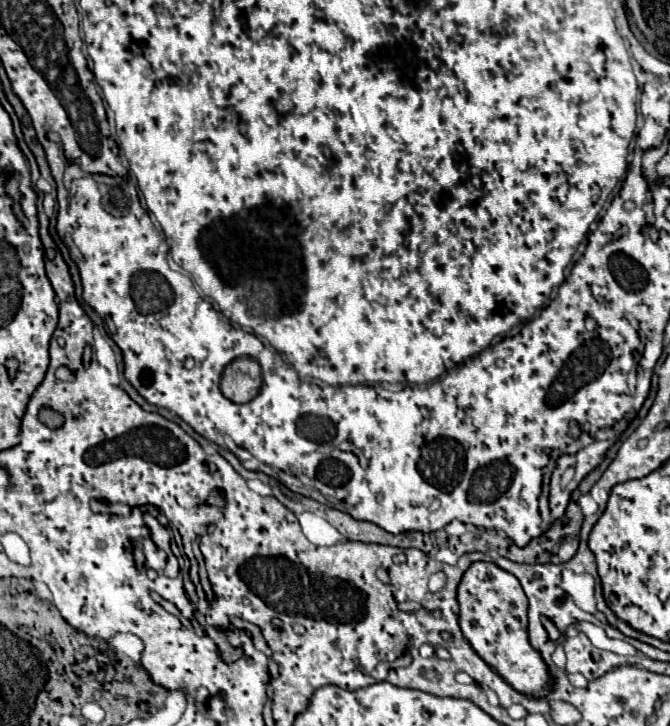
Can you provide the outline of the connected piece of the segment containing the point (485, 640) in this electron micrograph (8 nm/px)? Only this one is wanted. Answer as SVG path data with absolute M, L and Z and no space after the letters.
M474 562L458 586L458 620L464 638L476 654L498 670L498 674L528 696L544 696L548 692L548 668L540 654L528 642L528 598L516 576L492 562Z

